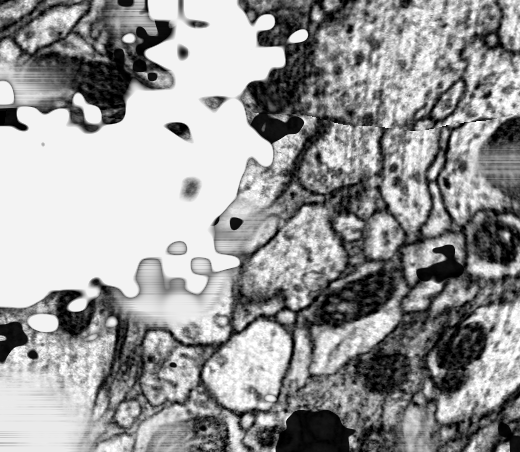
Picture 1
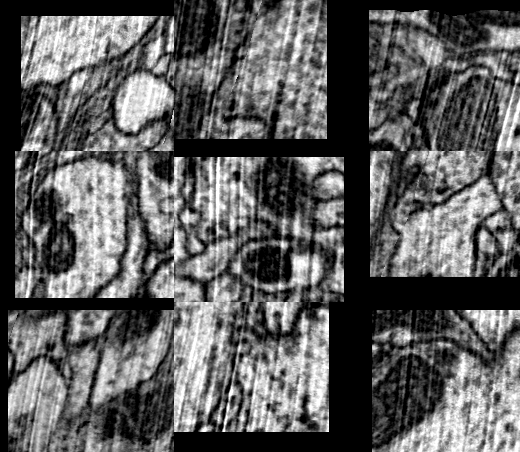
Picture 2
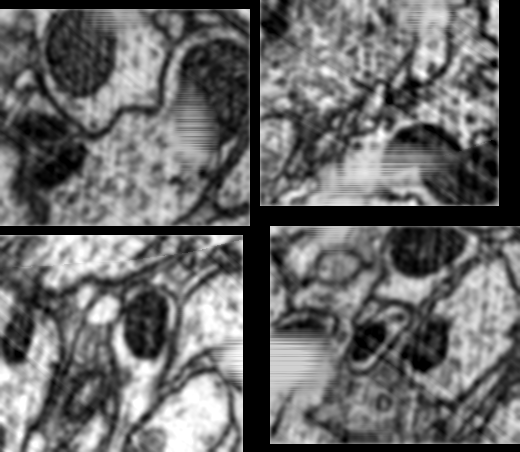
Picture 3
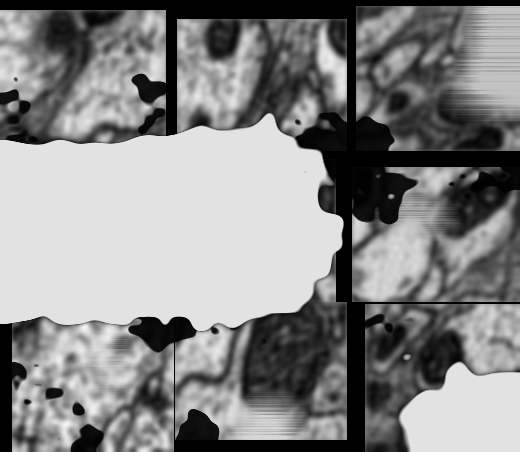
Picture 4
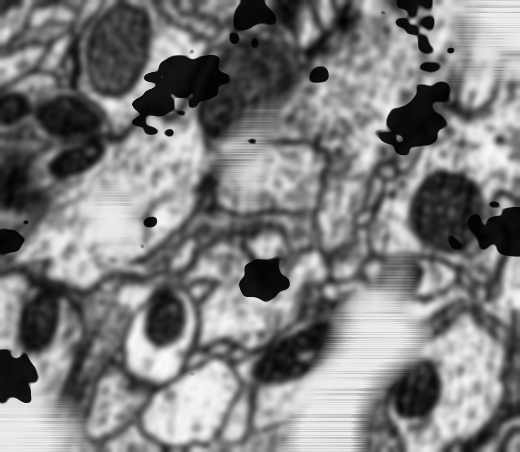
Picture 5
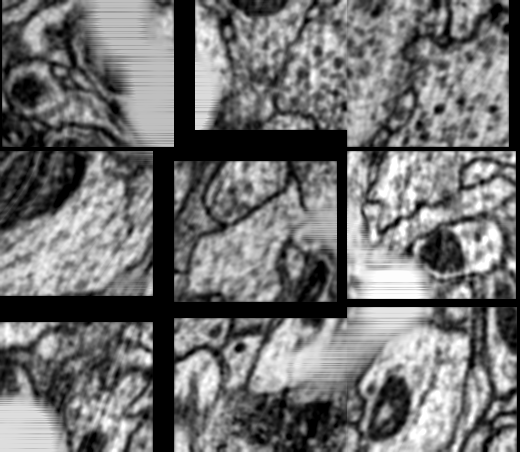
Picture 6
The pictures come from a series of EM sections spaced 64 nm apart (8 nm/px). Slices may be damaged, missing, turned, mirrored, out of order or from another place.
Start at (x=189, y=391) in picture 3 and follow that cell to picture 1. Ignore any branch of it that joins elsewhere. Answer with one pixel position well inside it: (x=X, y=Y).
(x=244, y=378)

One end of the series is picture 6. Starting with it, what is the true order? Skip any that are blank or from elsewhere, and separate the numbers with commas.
6, 2, 1, 5, 4, 3

